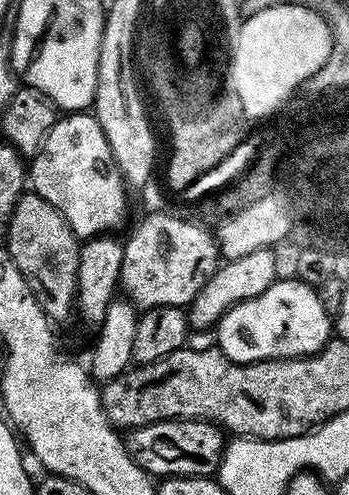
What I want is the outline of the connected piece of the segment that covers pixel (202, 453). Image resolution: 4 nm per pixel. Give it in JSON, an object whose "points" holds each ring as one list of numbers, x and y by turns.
{"points":[[159,420,127,433,126,447,134,462,153,478,170,476,215,477,226,447,226,436,208,420]]}

